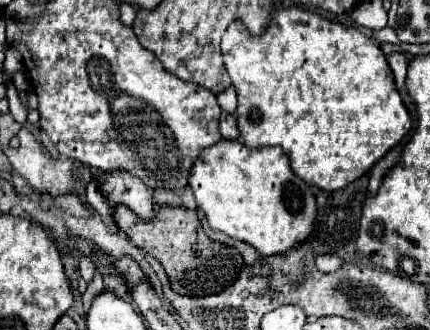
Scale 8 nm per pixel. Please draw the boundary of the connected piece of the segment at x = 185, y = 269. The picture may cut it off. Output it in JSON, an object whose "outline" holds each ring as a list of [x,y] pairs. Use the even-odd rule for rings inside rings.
{"outline":[[[118,206],[118,210],[112,210],[112,214],[118,230],[122,230],[138,248],[142,248],[146,254],[154,256],[162,264],[172,290],[178,294],[202,296],[222,292],[236,280],[242,268],[244,260],[240,252],[232,246],[208,238],[202,230],[196,210],[188,210],[182,206],[158,206],[158,214],[150,218],[150,222],[142,222],[142,218],[130,214],[126,206]]]}

